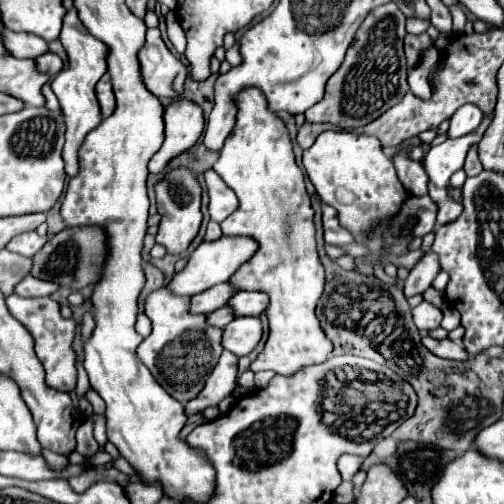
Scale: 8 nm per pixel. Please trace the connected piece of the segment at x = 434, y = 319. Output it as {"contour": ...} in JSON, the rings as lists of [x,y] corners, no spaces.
{"contour":[[[421,302],[419,306],[413,308],[413,320],[415,320],[415,326],[419,330],[433,330],[433,328],[437,328],[441,324],[441,318],[443,318],[441,310],[435,308],[429,302]]]}

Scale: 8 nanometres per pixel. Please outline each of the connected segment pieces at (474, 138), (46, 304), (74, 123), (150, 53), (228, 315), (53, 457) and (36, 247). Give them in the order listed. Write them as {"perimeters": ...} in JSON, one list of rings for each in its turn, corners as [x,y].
{"perimeters":[[[[493,114],[483,116],[481,126],[475,130],[475,134],[465,134],[461,138],[447,138],[439,146],[431,146],[424,158],[423,165],[429,180],[437,188],[447,186],[451,174],[463,168],[463,162],[465,162],[469,148],[481,140],[481,134],[487,130],[491,118],[493,118]]],[[[7,296],[7,308],[9,312],[31,332],[35,340],[35,354],[41,360],[45,372],[47,372],[47,384],[55,390],[71,392],[75,390],[75,352],[71,348],[73,336],[75,336],[75,320],[65,320],[59,314],[59,304],[53,298],[21,298],[21,296]]],[[[71,8],[65,18],[63,18],[63,30],[59,36],[65,52],[67,52],[67,68],[65,72],[59,72],[57,78],[51,82],[51,88],[59,100],[61,112],[65,116],[65,124],[67,124],[67,132],[65,132],[65,146],[63,146],[63,160],[65,160],[65,172],[69,176],[75,176],[79,170],[79,162],[77,162],[77,150],[83,142],[83,138],[87,136],[87,132],[91,132],[99,122],[101,122],[101,112],[99,112],[99,104],[95,98],[95,84],[99,82],[99,78],[107,72],[107,54],[109,54],[109,46],[105,46],[101,40],[97,40],[95,36],[91,36],[85,26],[81,24],[81,20],[77,18],[77,10]]],[[[149,28],[145,46],[139,50],[139,64],[143,74],[143,84],[155,96],[179,98],[183,92],[183,82],[187,68],[177,60],[165,46],[159,28]]],[[[223,306],[223,308],[219,308],[219,310],[213,310],[213,312],[207,316],[207,322],[209,322],[209,326],[225,328],[233,318],[235,318],[235,316],[233,316],[231,308],[229,308],[229,306]]],[[[42,449],[42,455],[45,457],[45,460],[49,467],[52,470],[58,472],[62,471],[69,463],[69,459],[67,456],[54,453],[46,449]]],[[[25,232],[25,234],[15,236],[15,238],[7,244],[7,250],[17,252],[17,254],[27,256],[27,258],[33,258],[33,256],[43,248],[45,242],[47,242],[45,236],[39,236],[37,232]]]]}

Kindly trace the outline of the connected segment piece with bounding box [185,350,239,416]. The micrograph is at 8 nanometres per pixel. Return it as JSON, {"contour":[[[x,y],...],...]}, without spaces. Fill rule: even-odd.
{"contour":[[[223,352],[217,366],[213,368],[205,388],[201,394],[185,404],[185,414],[193,416],[203,412],[209,406],[217,406],[225,396],[229,396],[235,390],[235,376],[237,376],[237,356],[231,352]]]}

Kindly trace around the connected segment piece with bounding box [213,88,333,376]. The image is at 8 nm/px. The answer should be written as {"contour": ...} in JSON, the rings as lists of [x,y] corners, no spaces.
{"contour":[[[257,88],[243,90],[237,98],[237,108],[239,108],[237,124],[219,152],[219,160],[213,166],[213,170],[235,192],[239,200],[237,210],[221,222],[221,228],[225,236],[241,234],[253,238],[259,244],[259,248],[253,254],[253,258],[249,258],[245,264],[239,266],[239,270],[229,278],[229,284],[237,290],[259,290],[269,296],[269,306],[265,308],[265,316],[269,320],[269,338],[265,342],[265,350],[251,362],[249,370],[251,372],[273,370],[277,374],[291,376],[301,366],[325,362],[333,350],[333,344],[325,338],[319,320],[315,316],[315,304],[323,294],[325,274],[315,246],[313,210],[303,184],[303,172],[295,164],[289,132],[281,122],[281,118],[277,118],[273,112],[267,110],[267,102],[261,90]]]}

